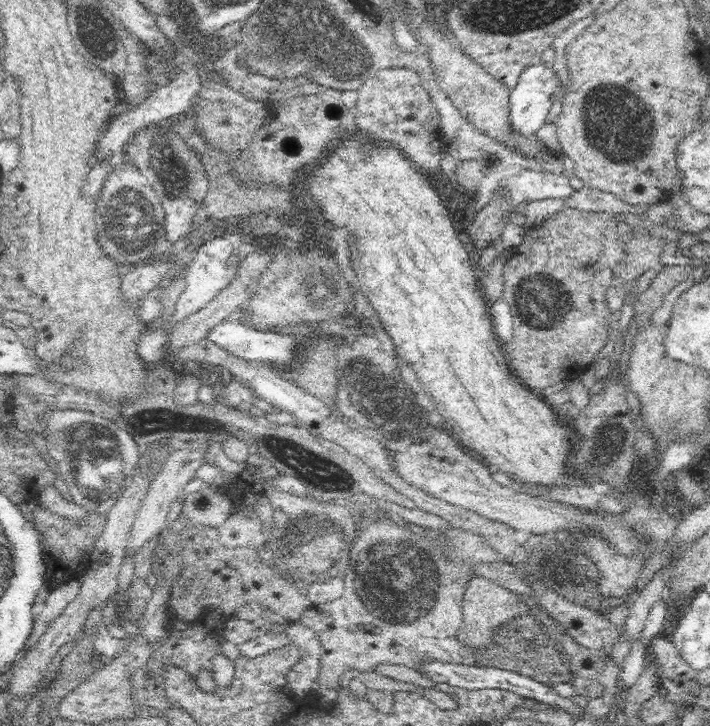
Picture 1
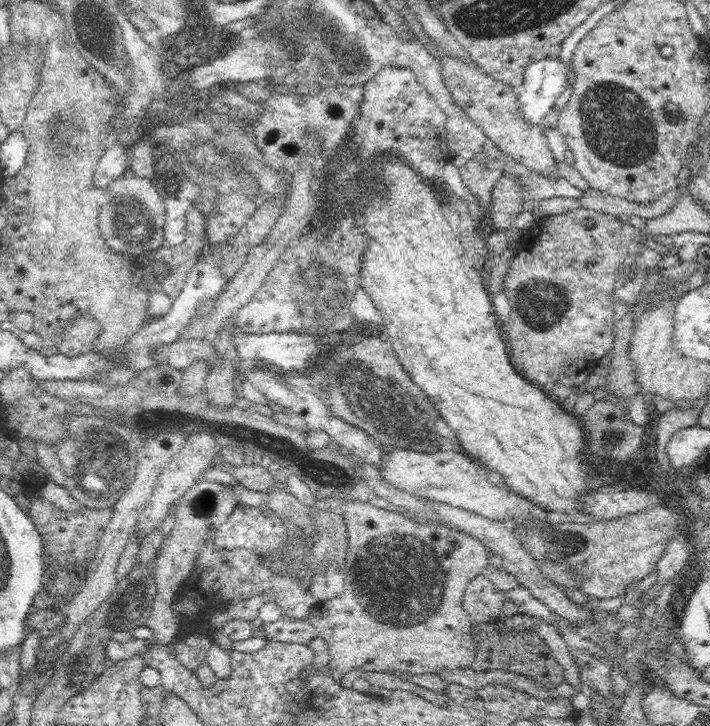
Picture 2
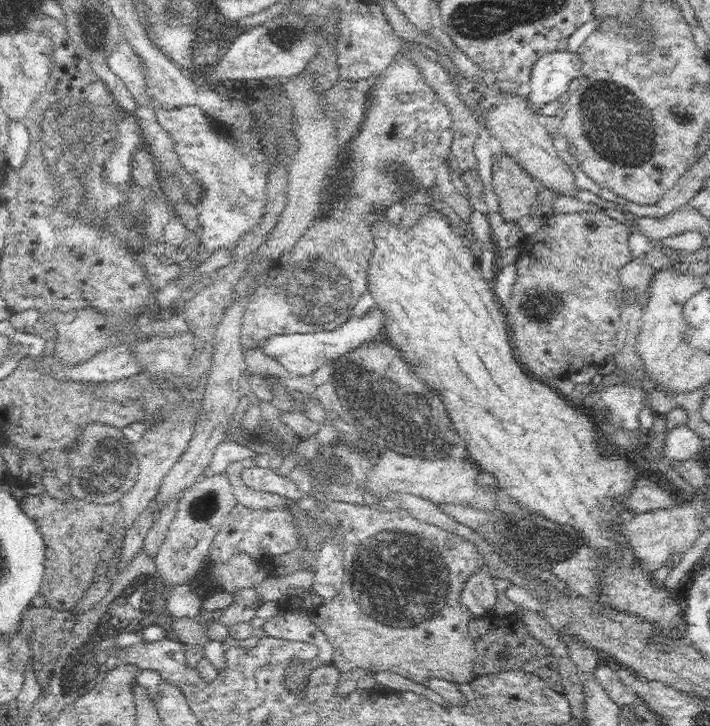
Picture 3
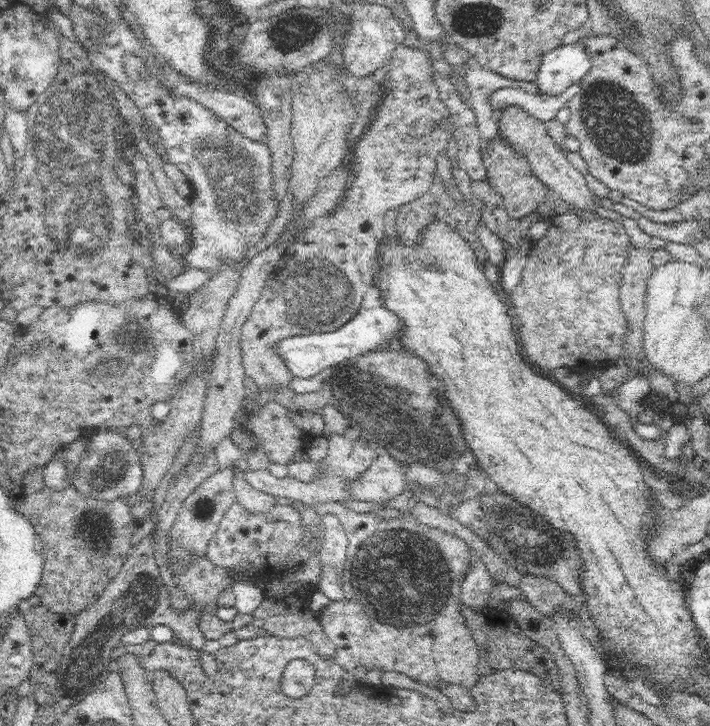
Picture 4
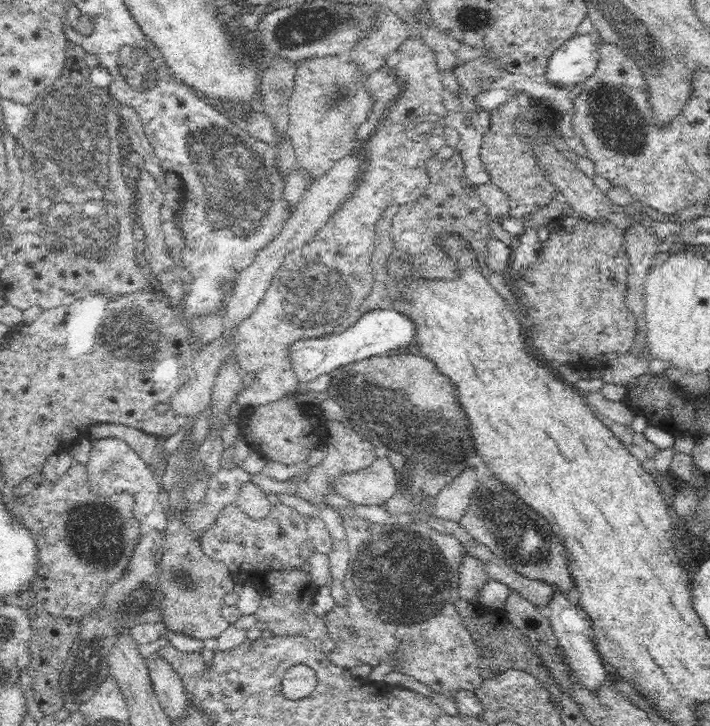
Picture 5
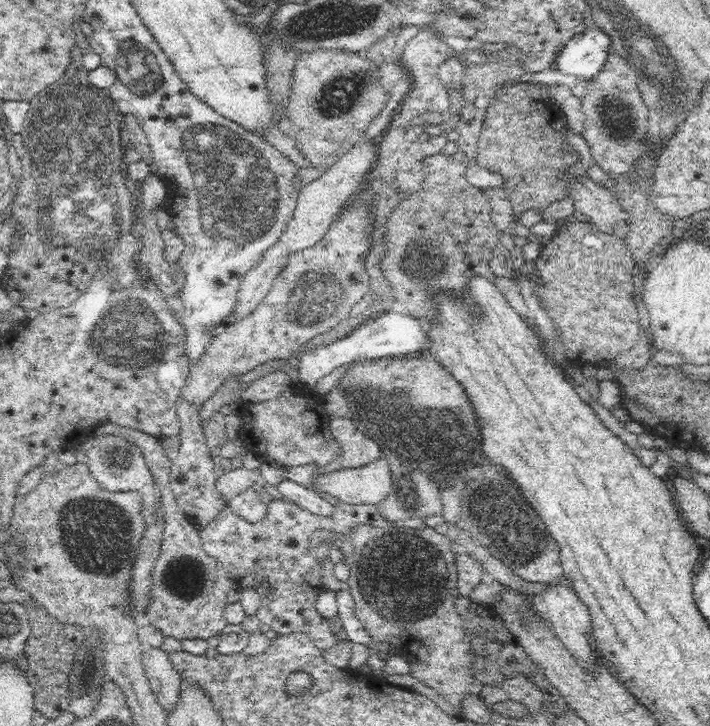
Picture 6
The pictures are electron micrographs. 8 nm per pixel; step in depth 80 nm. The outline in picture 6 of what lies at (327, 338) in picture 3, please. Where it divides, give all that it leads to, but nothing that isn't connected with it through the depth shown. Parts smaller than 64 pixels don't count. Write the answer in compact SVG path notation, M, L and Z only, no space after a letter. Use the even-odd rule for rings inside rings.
M383 311L372 319L367 317L362 324L357 325L352 332L331 344L317 345L314 348L304 349L299 354L298 362L299 380L303 386L313 388L326 374L336 370L343 365L363 360L376 360L386 357L400 357L409 352L427 352L427 332L424 332L417 318L405 315L403 312Z

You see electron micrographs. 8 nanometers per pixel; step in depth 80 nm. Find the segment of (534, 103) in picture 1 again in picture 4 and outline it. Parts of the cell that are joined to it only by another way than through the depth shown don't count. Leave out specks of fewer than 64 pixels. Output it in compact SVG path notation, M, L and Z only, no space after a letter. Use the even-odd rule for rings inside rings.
M584 39L574 41L571 45L560 45L558 48L547 52L543 56L536 85L542 95L558 96L566 92L574 83L580 84L582 78L584 78L588 70L590 70L590 65L590 57L587 55Z

